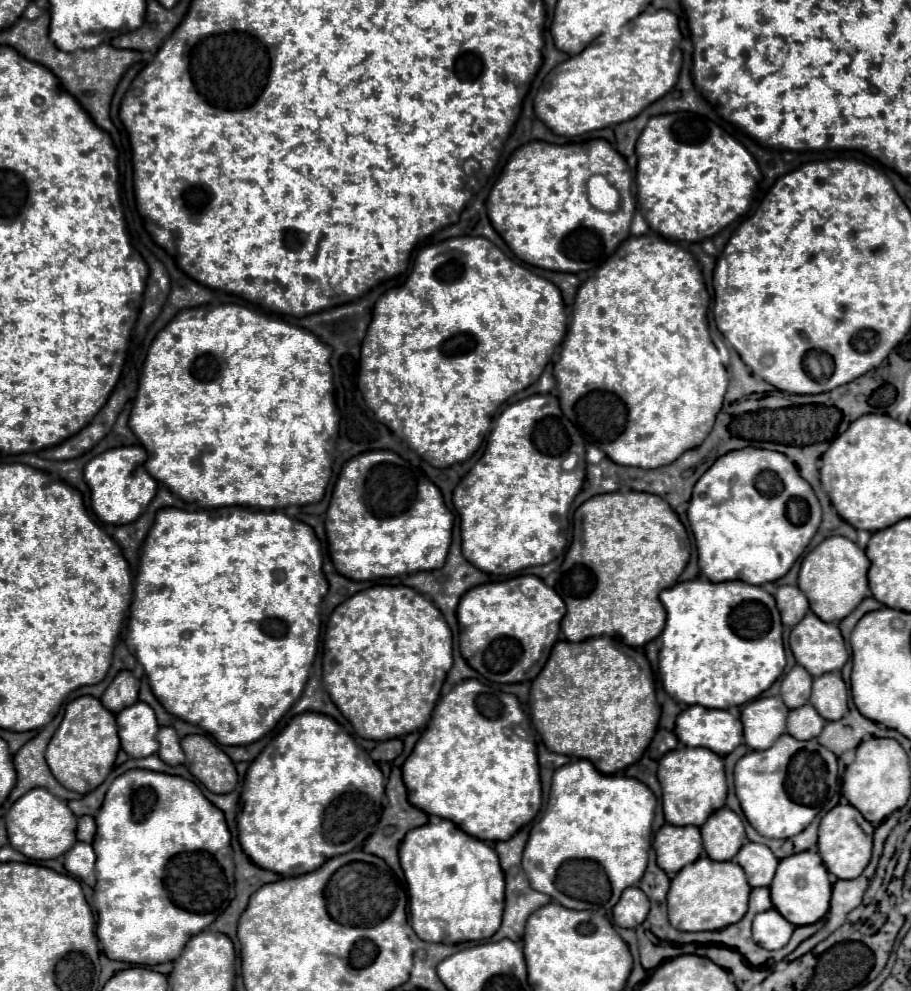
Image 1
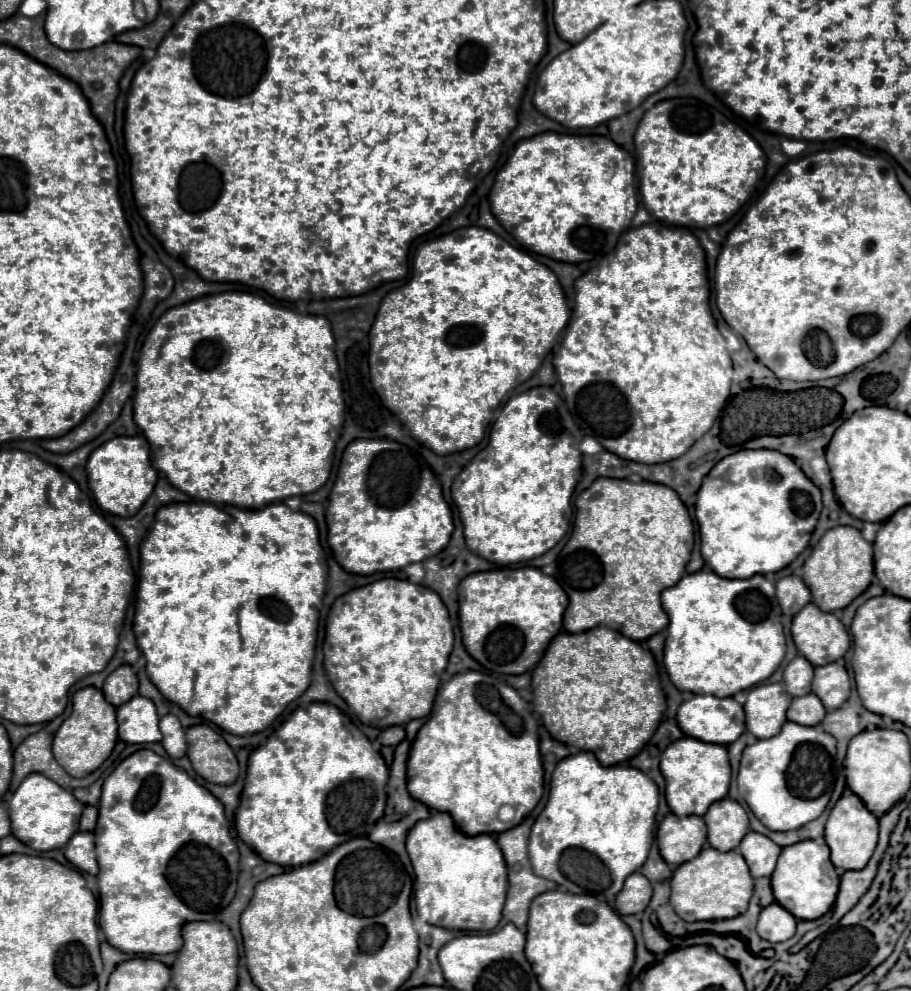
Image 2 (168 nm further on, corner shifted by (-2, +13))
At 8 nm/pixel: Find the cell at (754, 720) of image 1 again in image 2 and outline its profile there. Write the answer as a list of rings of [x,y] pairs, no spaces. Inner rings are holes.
[[[760,684],[746,694],[746,730],[756,738],[772,738],[786,722],[786,710],[792,702],[784,684]]]

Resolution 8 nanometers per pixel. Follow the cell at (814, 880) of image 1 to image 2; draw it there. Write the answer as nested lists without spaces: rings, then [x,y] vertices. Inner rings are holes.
[[[802,840],[794,846],[782,848],[776,870],[772,874],[774,898],[798,920],[816,920],[824,916],[838,894],[838,870],[830,862],[830,850],[820,840]]]

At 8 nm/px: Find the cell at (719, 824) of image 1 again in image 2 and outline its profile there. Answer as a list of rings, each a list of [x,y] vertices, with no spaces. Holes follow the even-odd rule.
[[[732,798],[714,802],[714,806],[710,806],[710,810],[704,814],[704,822],[708,826],[708,834],[712,832],[712,838],[708,836],[710,846],[720,852],[734,850],[748,832],[748,814]]]

